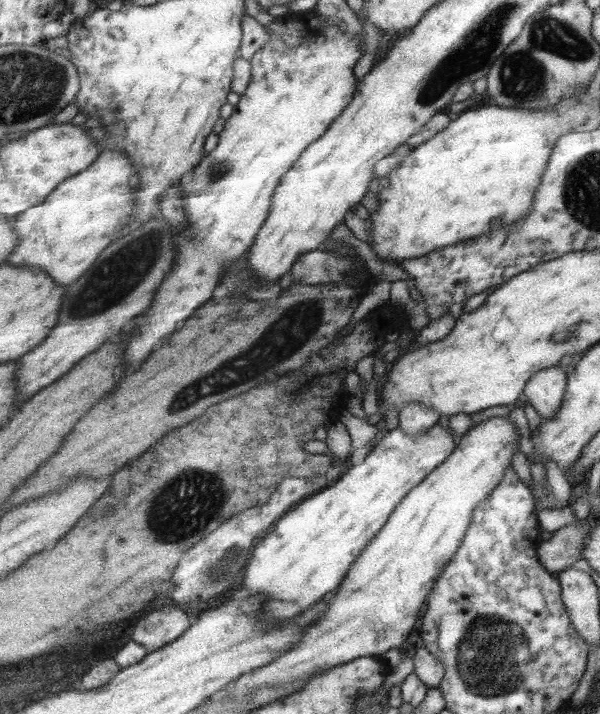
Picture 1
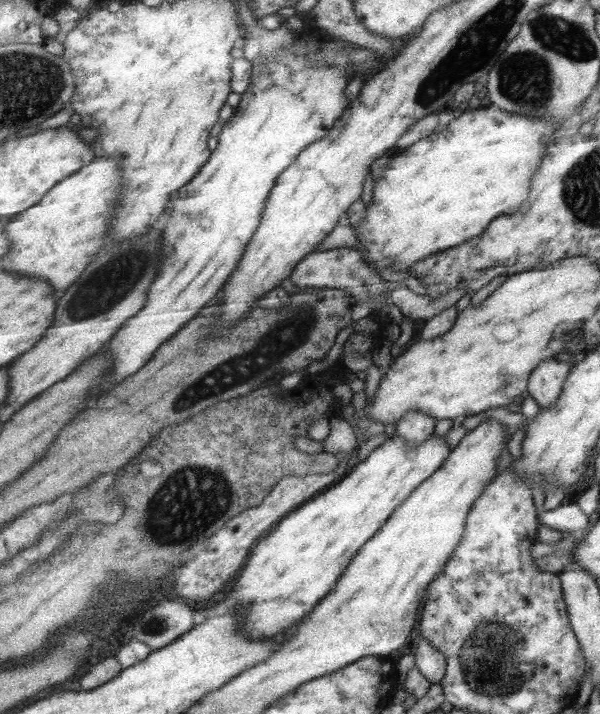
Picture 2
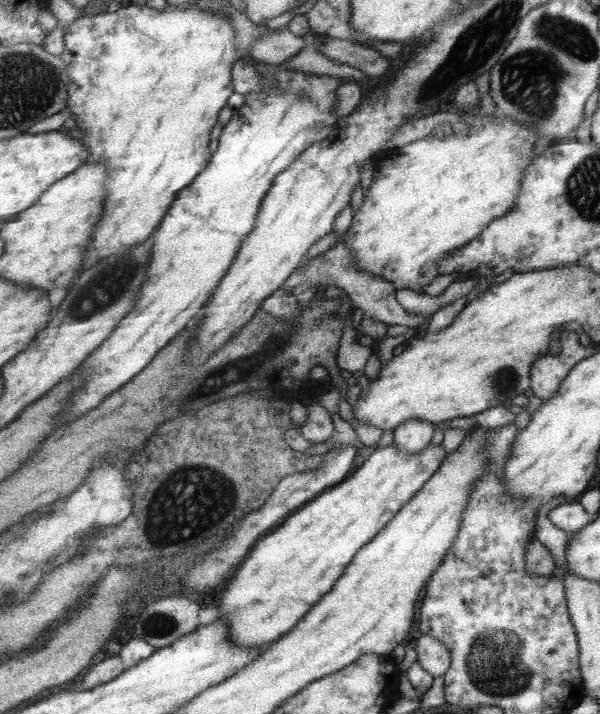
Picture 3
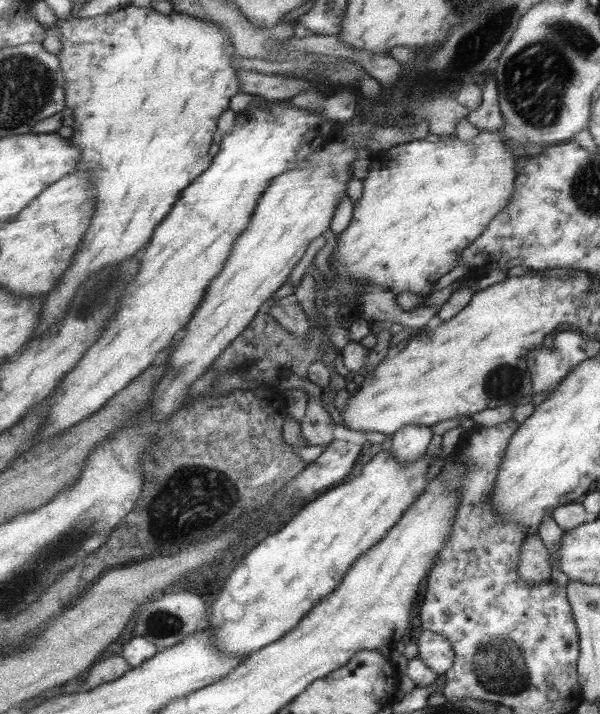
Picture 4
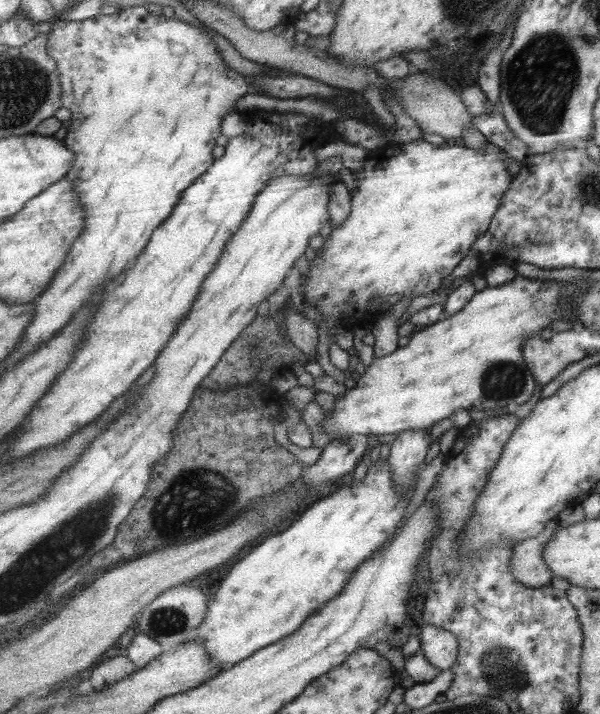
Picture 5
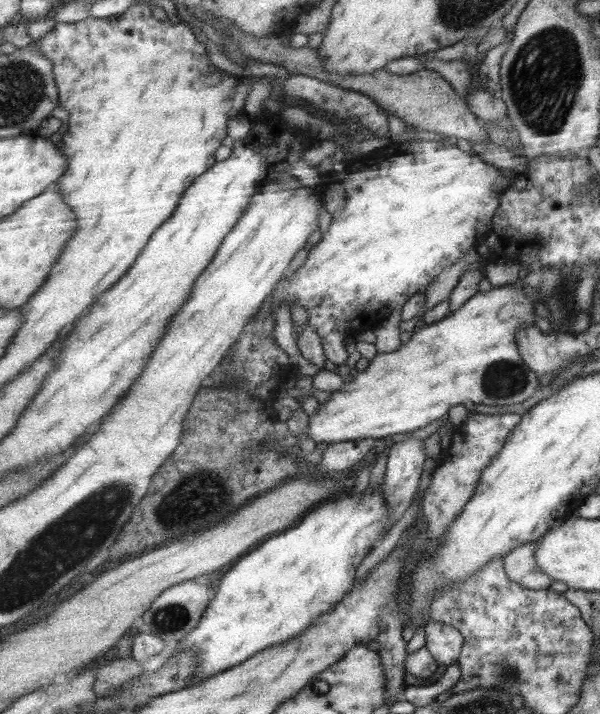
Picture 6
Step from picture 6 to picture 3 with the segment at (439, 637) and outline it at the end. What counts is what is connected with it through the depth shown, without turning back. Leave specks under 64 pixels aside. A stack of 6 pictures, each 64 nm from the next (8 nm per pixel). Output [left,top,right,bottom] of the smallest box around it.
[415,634,450,678]

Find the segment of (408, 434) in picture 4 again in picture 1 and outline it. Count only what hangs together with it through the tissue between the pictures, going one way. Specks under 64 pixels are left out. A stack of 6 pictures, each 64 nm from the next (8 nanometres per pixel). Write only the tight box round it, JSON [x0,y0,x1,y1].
[398,402,439,436]

